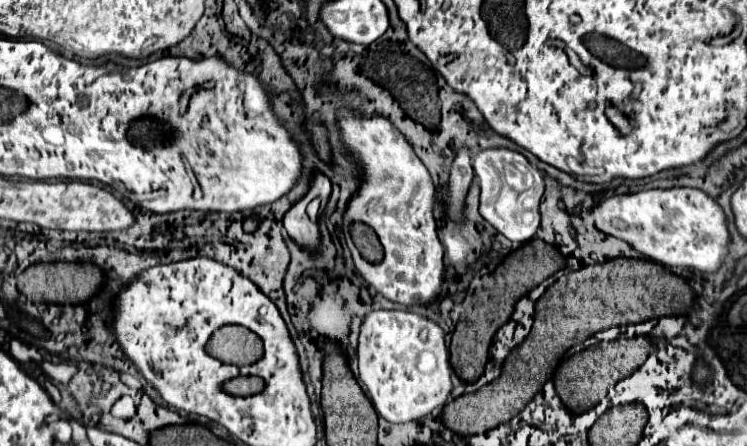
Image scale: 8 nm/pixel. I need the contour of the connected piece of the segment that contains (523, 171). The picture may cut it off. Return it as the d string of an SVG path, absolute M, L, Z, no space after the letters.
M492 147L484 149L474 157L474 171L480 179L480 215L496 227L504 237L518 243L528 243L538 227L540 227L540 213L538 205L544 195L544 179L530 161L512 149Z

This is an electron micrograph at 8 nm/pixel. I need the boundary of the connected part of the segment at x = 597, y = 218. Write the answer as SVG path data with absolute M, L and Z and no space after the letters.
M674 187L640 191L640 195L614 195L600 201L592 209L592 217L598 231L628 241L634 249L666 267L680 265L714 273L722 265L724 253L728 253L730 233L724 211L700 189Z

